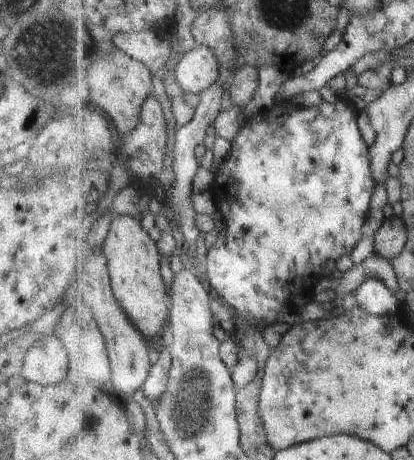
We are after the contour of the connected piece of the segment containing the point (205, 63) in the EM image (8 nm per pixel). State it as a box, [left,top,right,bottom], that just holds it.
[176,45,222,94]

